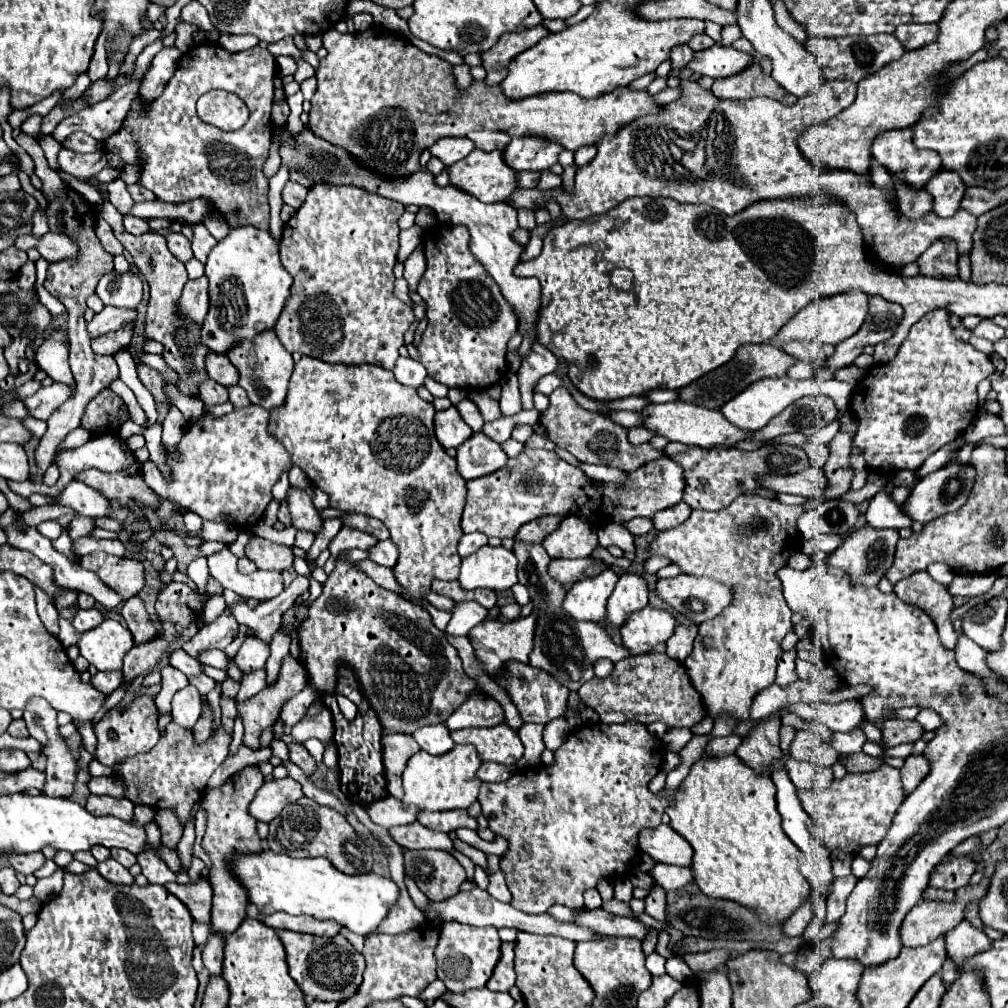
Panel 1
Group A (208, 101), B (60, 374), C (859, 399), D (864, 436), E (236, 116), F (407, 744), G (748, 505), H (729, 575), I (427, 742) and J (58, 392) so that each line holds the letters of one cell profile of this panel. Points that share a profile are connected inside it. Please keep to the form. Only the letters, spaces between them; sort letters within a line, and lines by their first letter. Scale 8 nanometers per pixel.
A E
B
C D
F
G H
I
J

